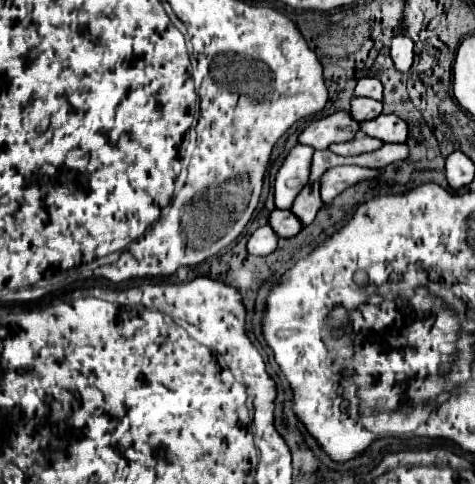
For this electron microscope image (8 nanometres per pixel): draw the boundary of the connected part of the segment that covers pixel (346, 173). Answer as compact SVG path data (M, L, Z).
M333 167L321 177L321 199L323 203L331 203L337 195L341 195L345 189L375 179L379 171L363 169L363 167Z

